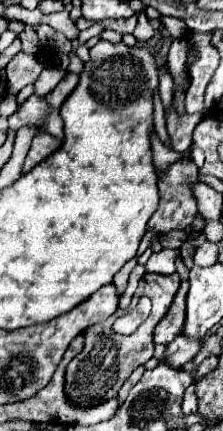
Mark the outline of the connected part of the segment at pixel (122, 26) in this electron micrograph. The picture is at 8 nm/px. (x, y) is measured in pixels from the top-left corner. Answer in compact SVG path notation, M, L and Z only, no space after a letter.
M131 16L129 20L103 20L103 28L111 28L121 34L131 34L135 30L135 24L137 24L135 16Z

